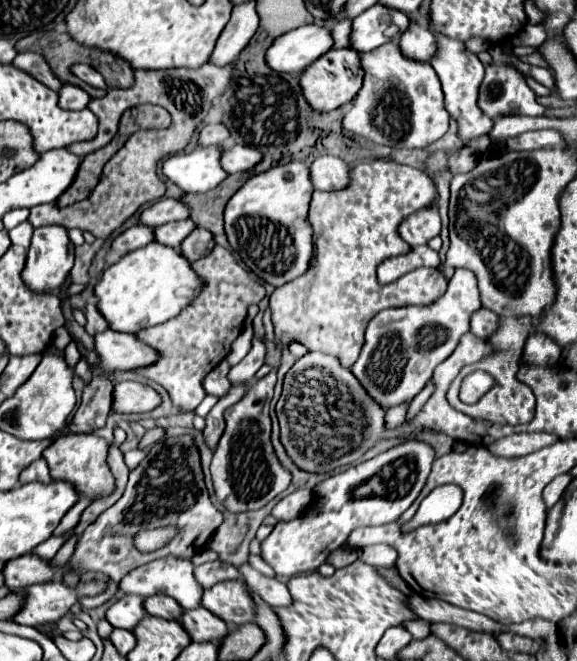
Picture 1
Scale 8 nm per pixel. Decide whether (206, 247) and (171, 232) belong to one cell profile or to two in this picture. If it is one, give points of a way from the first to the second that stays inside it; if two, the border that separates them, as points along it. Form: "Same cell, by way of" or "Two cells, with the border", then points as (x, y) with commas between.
Two cells, with the border (180, 248), (182, 246), (182, 243), (184, 242), (184, 239), (187, 239), (188, 235), (191, 235), (192, 231), (195, 231), (197, 228)

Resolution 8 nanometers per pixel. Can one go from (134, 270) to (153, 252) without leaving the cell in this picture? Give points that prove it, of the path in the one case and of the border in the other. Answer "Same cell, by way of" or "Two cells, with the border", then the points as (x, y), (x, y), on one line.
Same cell, by way of (143, 261)

